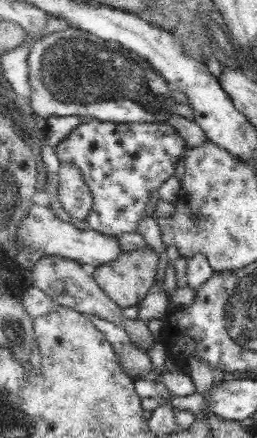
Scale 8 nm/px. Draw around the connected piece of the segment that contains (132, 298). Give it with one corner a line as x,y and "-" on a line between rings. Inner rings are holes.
146,245
146,247
138,247
132,251
124,251
114,257
112,261
108,261
98,269
96,269
96,281
99,286
108,294
108,297
115,301
122,309
138,306
146,299
146,295
150,292
154,285
154,276
159,264
160,253

